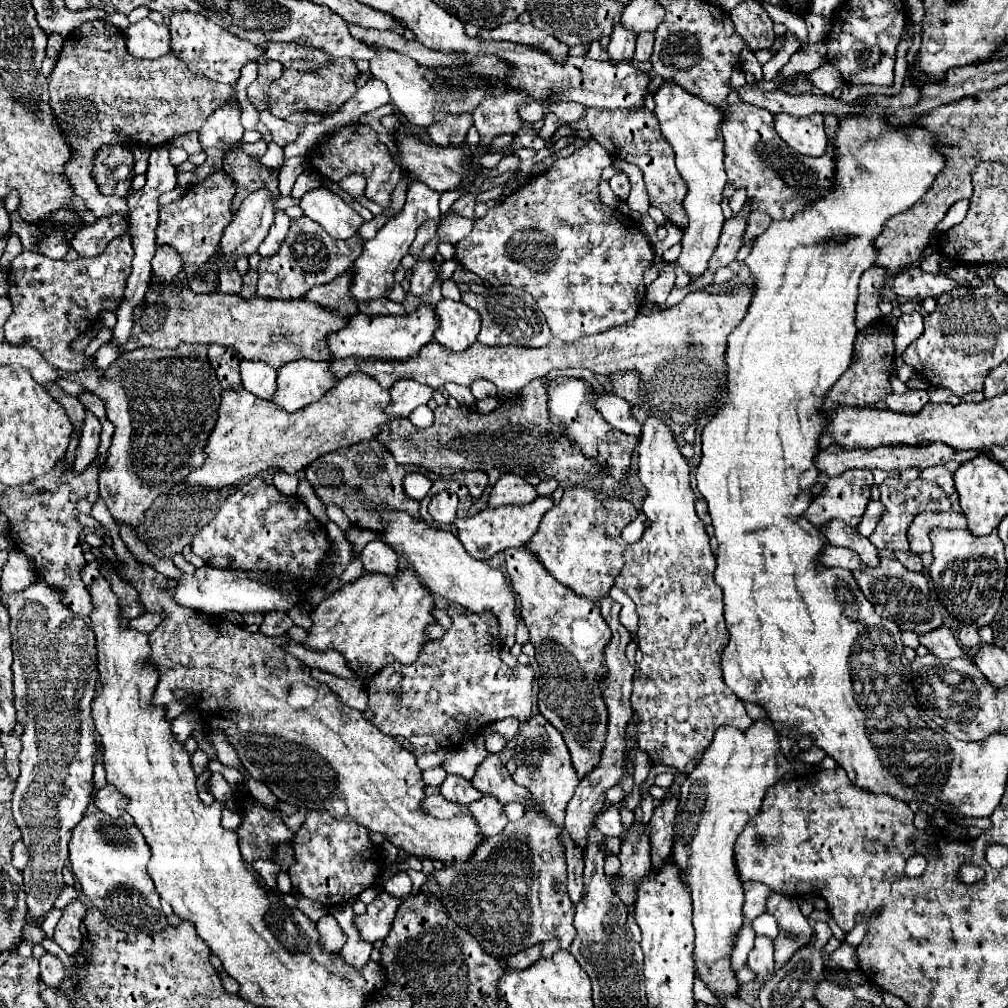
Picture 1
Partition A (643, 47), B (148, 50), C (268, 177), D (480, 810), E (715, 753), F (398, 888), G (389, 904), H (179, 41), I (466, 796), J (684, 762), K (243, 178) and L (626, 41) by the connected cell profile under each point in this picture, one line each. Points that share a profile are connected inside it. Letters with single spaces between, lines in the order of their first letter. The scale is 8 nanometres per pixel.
A
B
C K
D
E
F
G
H
I
J
L

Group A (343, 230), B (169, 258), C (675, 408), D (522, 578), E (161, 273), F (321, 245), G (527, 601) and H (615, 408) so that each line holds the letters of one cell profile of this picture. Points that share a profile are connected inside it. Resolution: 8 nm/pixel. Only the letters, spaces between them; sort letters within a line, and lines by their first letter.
A
B E
C
D G
F
H

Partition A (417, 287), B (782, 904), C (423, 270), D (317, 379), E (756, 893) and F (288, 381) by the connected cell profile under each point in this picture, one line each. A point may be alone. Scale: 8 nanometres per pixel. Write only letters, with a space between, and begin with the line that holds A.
A C
B
D F
E

